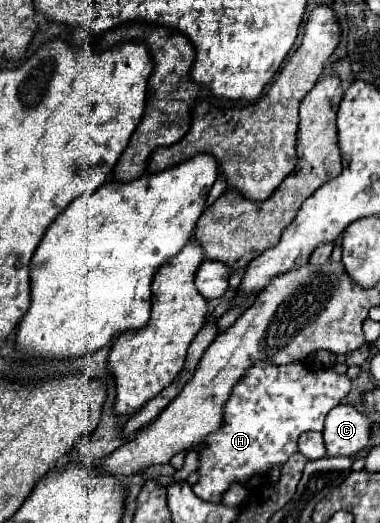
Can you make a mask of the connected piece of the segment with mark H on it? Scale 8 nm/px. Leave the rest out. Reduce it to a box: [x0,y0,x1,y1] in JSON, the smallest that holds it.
[192,360,352,502]

